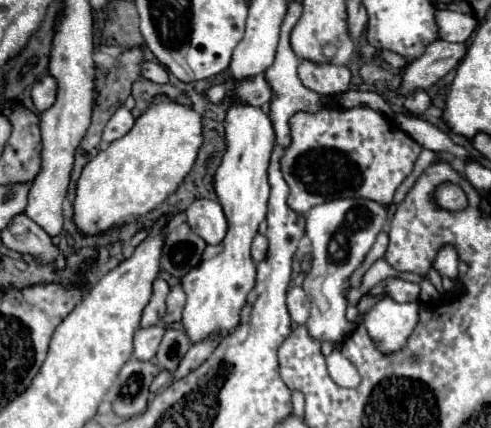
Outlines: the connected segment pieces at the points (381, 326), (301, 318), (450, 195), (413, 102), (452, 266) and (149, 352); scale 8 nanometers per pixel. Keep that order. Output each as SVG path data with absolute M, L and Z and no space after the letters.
M385 297L357 321L365 323L376 347L383 353L390 354L405 346L417 325L419 309L421 303L397 303Z
M291 287L291 289L287 291L287 309L289 309L291 319L293 319L297 325L307 323L311 303L309 303L309 297L305 295L303 287Z
M451 183L441 185L435 191L435 199L437 199L439 207L449 209L449 211L459 211L459 209L465 209L465 205L467 205L467 199L465 199L465 193L461 191L461 187L451 185Z
M417 91L417 93L405 97L405 111L413 113L413 115L421 115L429 105L431 105L431 99L425 91Z
M441 247L441 251L439 251L433 267L435 267L441 275L445 275L445 277L449 277L449 279L455 281L455 279L459 277L457 265L459 265L457 249L455 249L455 247Z
M159 323L147 329L139 329L133 337L133 357L139 361L151 361L155 357L157 345L165 333L165 325Z

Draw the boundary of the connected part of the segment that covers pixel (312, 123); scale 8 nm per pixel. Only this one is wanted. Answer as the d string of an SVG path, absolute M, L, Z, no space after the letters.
M323 107L317 113L295 113L291 117L291 137L291 145L281 157L281 171L291 187L287 203L299 215L307 215L311 207L341 197L363 197L381 205L389 205L397 187L413 171L413 163L421 153L421 145L415 139L369 107Z

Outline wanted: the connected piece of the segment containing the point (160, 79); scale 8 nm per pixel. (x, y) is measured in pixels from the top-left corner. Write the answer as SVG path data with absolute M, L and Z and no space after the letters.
M145 61L145 63L143 63L143 71L141 71L141 75L143 75L145 79L153 81L153 83L167 83L167 81L169 81L169 73L167 73L167 69L165 69L163 65L155 63L155 61Z

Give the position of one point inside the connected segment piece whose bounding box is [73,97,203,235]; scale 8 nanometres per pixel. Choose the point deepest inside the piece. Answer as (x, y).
(134, 174)

